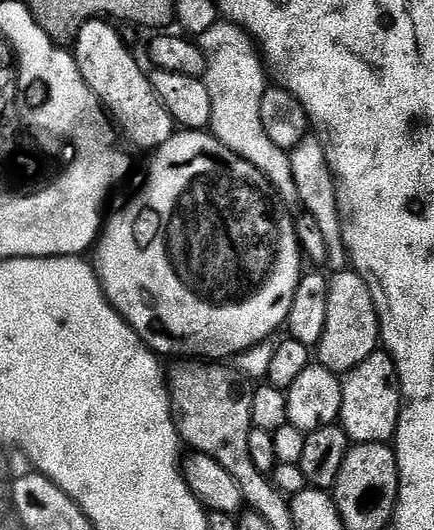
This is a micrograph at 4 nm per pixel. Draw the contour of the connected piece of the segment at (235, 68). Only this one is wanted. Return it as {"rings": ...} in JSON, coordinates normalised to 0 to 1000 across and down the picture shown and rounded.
{"rings":[[[505,38],[482,60],[463,66],[461,85],[475,100],[470,153],[488,187],[482,251],[528,283],[578,306],[606,330],[634,328],[641,336],[666,338],[668,292],[627,272],[618,249],[608,249],[608,226],[599,226],[599,196],[618,168],[618,132],[597,89],[558,51],[518,38]]]}

